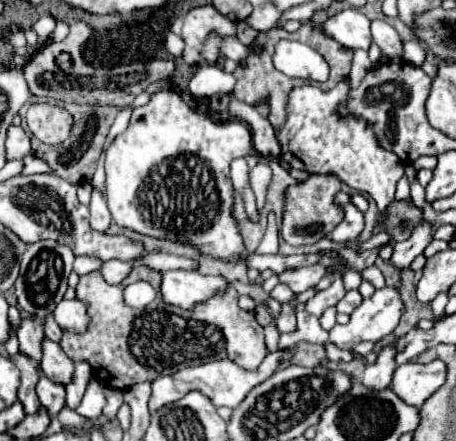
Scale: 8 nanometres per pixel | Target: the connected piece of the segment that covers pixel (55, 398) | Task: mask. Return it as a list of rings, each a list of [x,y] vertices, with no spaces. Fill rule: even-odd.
[[[40,377],[38,385],[36,385],[36,393],[38,393],[42,409],[46,409],[46,413],[50,413],[50,417],[58,415],[60,409],[66,405],[64,387],[54,383],[54,381],[50,381],[48,377]]]

